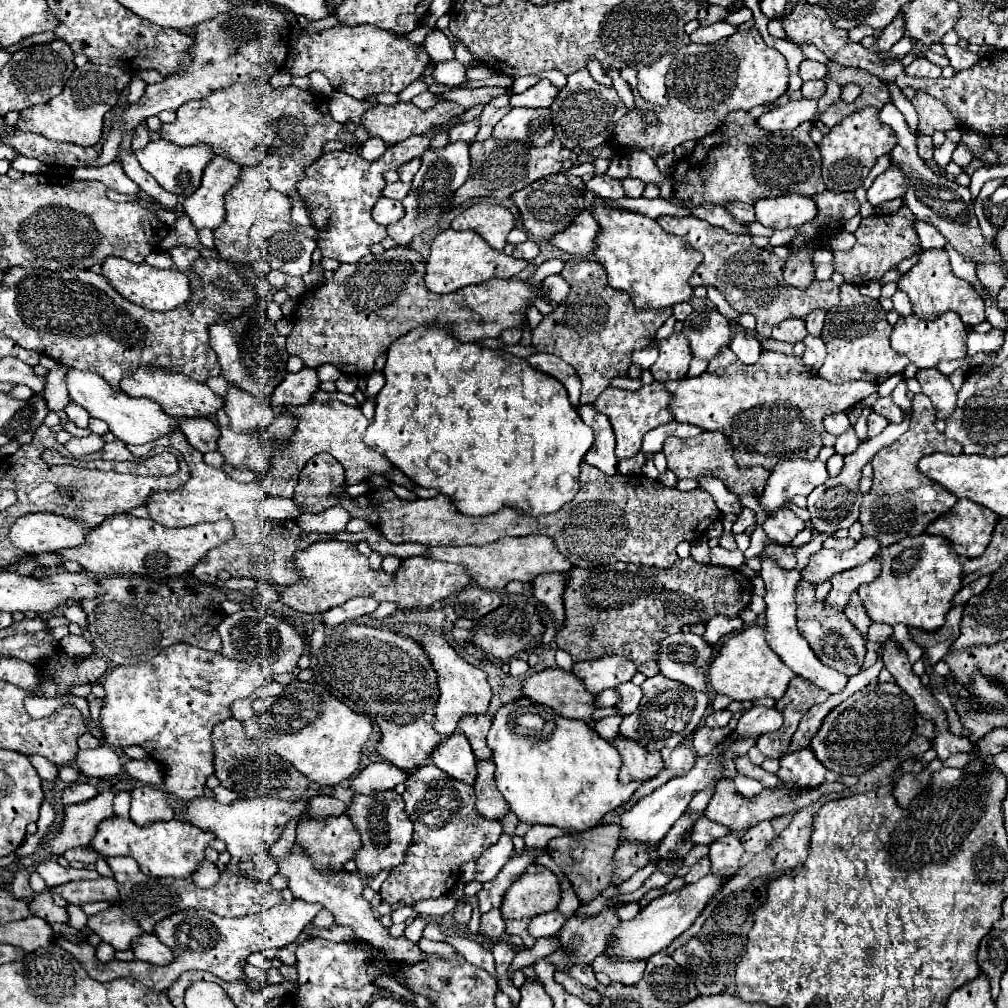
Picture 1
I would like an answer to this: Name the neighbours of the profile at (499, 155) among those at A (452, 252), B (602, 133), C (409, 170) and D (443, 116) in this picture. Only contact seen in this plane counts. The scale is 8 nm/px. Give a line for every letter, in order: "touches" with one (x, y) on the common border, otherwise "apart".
A: apart
B: touches (559, 141)
C: apart
D: apart

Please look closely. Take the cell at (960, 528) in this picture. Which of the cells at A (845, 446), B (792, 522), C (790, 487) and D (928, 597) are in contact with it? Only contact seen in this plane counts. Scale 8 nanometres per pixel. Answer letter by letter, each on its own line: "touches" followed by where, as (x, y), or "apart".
A: apart
B: apart
C: apart
D: touches (948, 540)

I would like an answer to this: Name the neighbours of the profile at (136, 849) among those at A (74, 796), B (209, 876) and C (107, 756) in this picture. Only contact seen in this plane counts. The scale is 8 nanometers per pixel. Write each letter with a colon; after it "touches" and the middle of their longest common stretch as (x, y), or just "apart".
A: apart
B: touches (197, 868)
C: apart

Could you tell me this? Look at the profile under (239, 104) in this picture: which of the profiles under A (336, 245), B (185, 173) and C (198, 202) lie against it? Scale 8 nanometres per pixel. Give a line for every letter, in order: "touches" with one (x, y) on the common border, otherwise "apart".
A: touches (304, 177)
B: touches (187, 145)
C: touches (227, 159)

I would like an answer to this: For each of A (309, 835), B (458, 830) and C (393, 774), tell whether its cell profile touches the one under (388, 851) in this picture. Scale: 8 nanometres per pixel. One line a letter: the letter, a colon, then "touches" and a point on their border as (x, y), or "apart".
A: touches (357, 831)
B: touches (412, 833)
C: touches (373, 792)

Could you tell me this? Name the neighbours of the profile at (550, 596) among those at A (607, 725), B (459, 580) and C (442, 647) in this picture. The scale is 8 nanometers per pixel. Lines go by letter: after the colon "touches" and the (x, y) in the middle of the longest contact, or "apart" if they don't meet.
A: apart
B: apart
C: apart

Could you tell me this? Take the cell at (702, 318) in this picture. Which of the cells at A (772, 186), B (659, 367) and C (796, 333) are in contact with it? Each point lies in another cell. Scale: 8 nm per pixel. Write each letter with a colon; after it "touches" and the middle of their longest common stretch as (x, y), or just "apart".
A: apart
B: touches (687, 343)
C: apart

